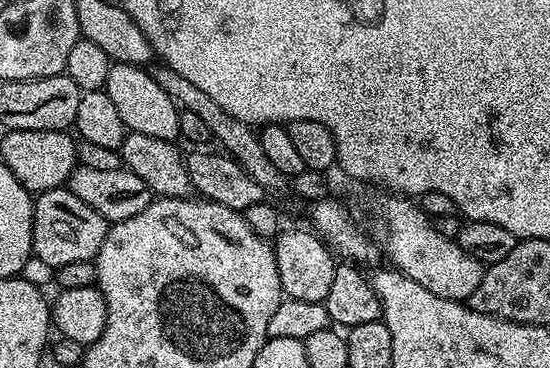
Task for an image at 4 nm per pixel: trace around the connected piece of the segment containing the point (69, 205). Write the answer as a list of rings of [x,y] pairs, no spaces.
[[[64,186],[53,190],[42,190],[34,198],[34,232],[32,233],[32,253],[35,261],[42,265],[55,268],[62,264],[78,264],[91,262],[108,235],[110,223],[90,204],[78,200],[74,192]]]

